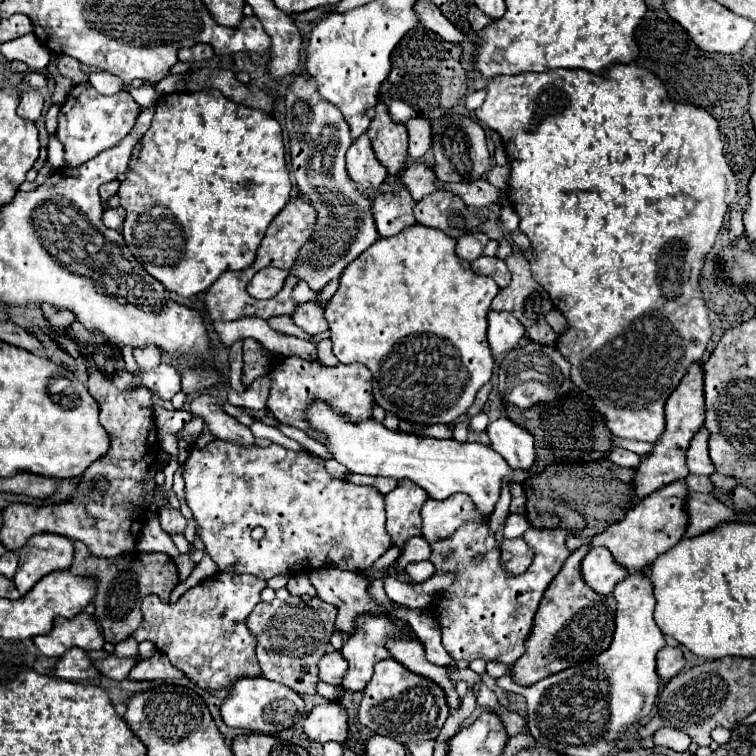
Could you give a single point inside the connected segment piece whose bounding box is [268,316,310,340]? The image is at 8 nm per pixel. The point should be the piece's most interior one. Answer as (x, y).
(283, 324)

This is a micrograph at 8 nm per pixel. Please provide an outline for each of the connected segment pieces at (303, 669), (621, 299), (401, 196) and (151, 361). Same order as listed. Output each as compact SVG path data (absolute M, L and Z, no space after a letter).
M290 596L286 602L280 600L272 600L270 604L260 602L252 614L246 618L246 626L248 630L254 634L256 638L256 656L262 668L262 676L274 682L280 682L288 688L294 688L298 694L316 694L316 686L320 682L318 678L318 660L326 654L330 636L334 632L334 622L336 622L336 608L324 600L320 600L318 596L310 598L308 602L304 602L300 596Z
M634 62L630 64L612 64L608 66L602 76L600 74L592 74L588 70L548 70L548 72L524 72L524 74L516 74L516 76L494 76L490 78L488 82L488 94L486 94L486 100L482 104L482 108L476 110L476 116L478 120L500 134L502 138L502 144L504 144L504 150L508 154L508 162L510 162L510 168L512 168L512 174L510 174L510 184L508 184L508 200L514 208L514 212L520 216L520 230L530 238L532 242L532 252L528 256L530 264L532 264L532 276L534 280L550 294L554 306L566 316L568 320L568 330L566 334L562 334L556 342L556 348L562 352L562 356L566 356L572 364L572 382L584 390L592 400L594 400L594 406L598 408L598 412L602 412L602 416L606 418L606 426L608 430L614 434L614 436L620 436L620 438L630 438L630 440L642 440L642 442L656 442L664 428L666 428L666 420L664 420L664 402L668 398L668 394L678 386L678 382L682 380L682 376L686 374L686 368L692 364L692 362L698 362L702 358L702 354L706 352L706 344L710 340L710 322L708 322L708 312L706 312L706 304L704 304L704 298L702 298L702 290L700 290L700 272L702 272L702 266L704 266L704 260L708 256L708 252L712 250L714 246L714 240L716 240L716 234L720 232L722 228L722 220L724 220L724 214L728 210L728 206L732 204L732 200L736 198L736 176L732 172L732 168L728 166L726 158L724 158L724 142L720 138L720 132L718 132L718 124L716 120L702 108L696 108L696 106L690 106L690 104L680 104L680 102L674 102L670 96L668 96L668 90L664 88L664 82L650 70L642 68L642 66L636 66Z
M398 190L398 192L388 192L388 194L378 194L374 198L374 222L380 232L380 236L392 236L398 234L404 226L416 224L416 218L412 214L412 208L416 202L412 200L408 190Z
M136 348L134 350L134 358L136 358L136 362L138 362L138 366L142 370L158 368L160 362L162 362L162 354L156 348Z

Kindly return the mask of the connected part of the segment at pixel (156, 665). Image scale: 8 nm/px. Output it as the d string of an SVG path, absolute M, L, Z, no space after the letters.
M156 652L148 660L138 662L138 676L146 676L146 680L172 680L184 676L180 670L176 670L164 654Z

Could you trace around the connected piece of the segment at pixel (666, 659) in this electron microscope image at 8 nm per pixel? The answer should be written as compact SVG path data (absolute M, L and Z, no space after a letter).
M666 646L664 650L658 652L656 662L658 662L658 666L656 666L658 668L658 676L662 680L670 680L672 676L680 674L684 664L686 664L682 650L680 648L670 648L670 646Z

